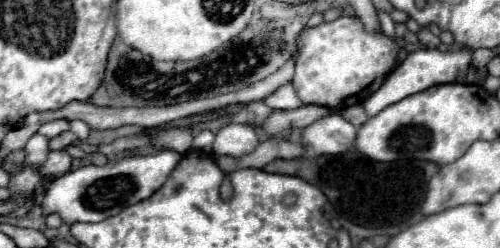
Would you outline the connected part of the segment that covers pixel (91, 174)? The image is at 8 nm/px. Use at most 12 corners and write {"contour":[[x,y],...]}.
{"contour":[[180,153],[124,157],[60,175],[42,203],[98,223],[158,191]]}

